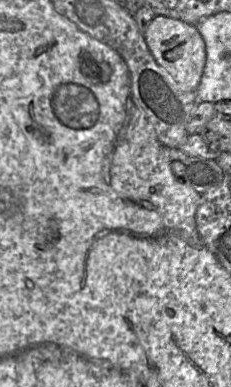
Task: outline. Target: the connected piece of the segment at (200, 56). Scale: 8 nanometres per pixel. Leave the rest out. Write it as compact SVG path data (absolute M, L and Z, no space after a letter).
M155 16L144 31L146 44L155 61L187 89L197 89L206 63L206 47L195 25L167 16Z

